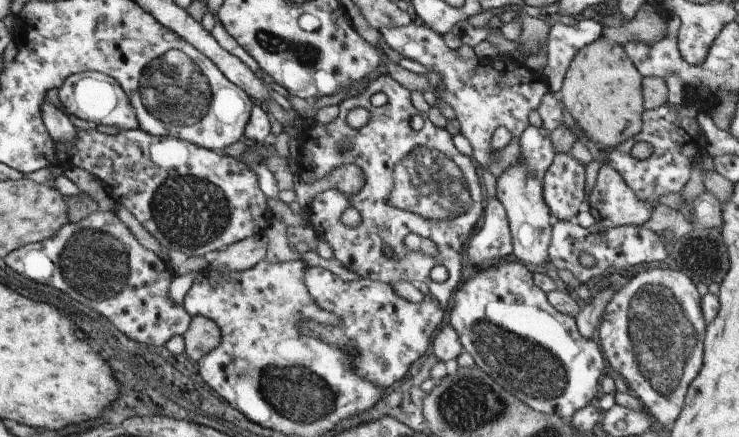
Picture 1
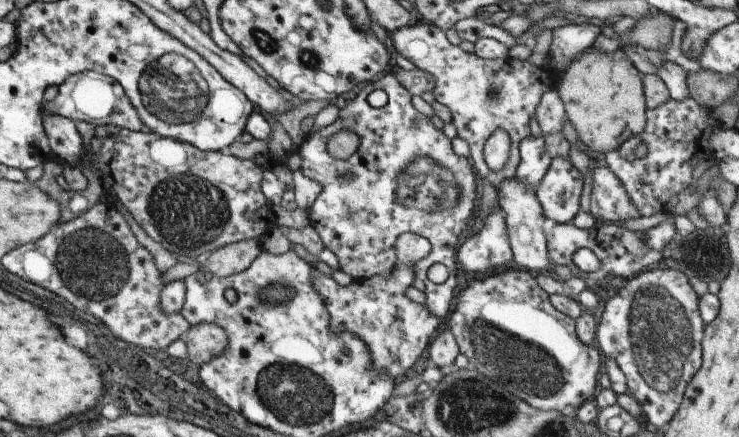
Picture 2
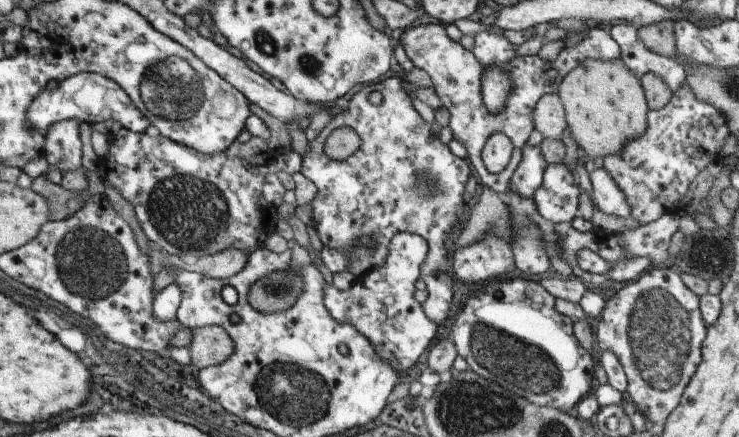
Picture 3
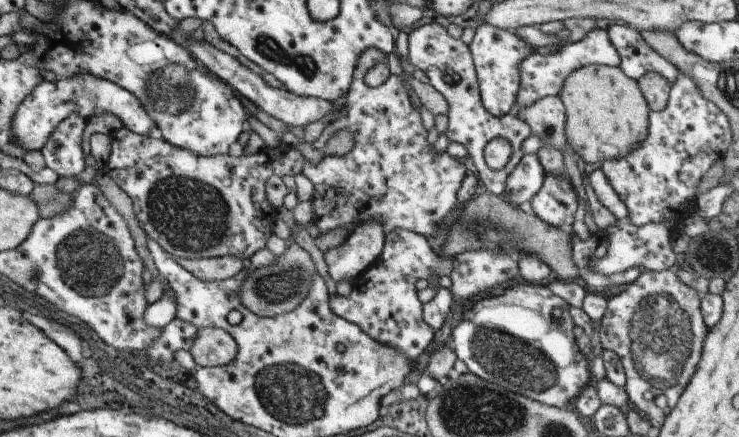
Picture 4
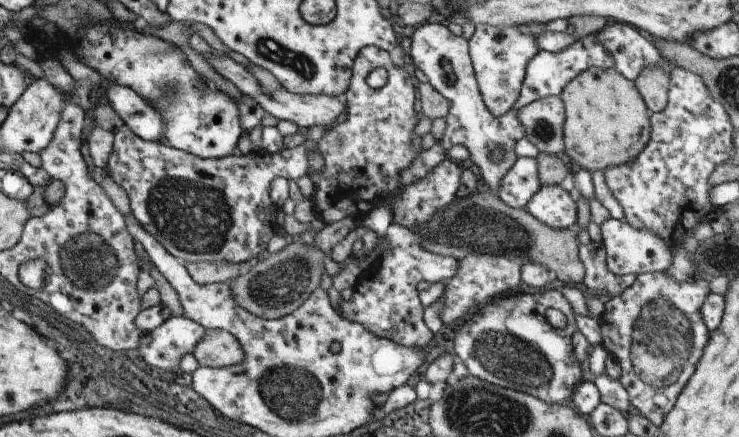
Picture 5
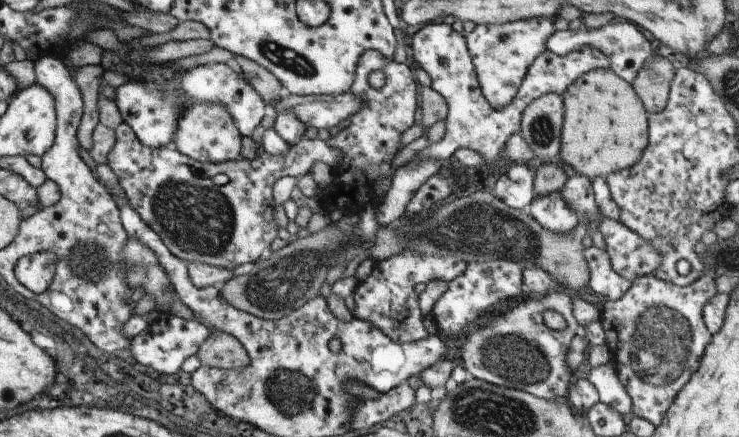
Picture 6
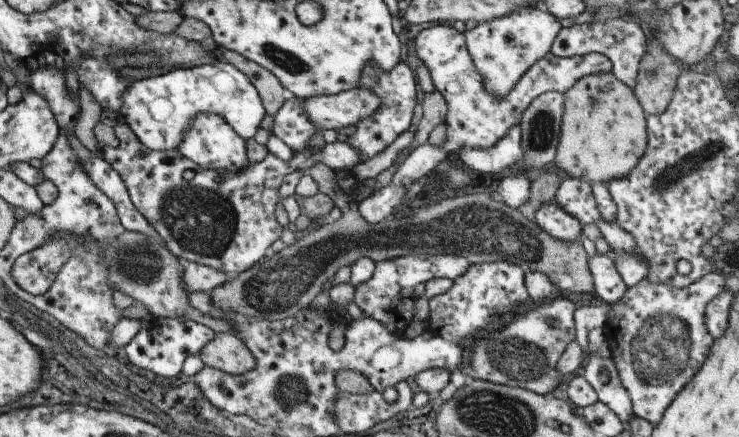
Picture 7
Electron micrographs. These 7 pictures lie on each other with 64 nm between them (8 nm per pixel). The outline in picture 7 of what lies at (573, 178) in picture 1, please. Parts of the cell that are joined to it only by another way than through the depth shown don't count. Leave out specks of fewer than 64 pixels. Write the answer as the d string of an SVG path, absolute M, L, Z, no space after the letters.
M555 202L541 206L535 212L535 224L547 232L553 240L561 240L561 242L581 242L581 224L577 218L569 216L565 210L561 210Z

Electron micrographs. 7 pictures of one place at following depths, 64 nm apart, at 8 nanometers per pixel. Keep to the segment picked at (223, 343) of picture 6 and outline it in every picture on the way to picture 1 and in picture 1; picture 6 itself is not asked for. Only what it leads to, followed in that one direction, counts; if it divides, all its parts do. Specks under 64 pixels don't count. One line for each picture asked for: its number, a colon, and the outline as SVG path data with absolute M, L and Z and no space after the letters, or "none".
1: M197 316L197 318L191 318L191 324L181 338L185 340L185 354L191 360L199 362L203 356L207 356L211 350L219 346L221 330L209 318Z
2: M217 324L191 326L183 334L183 342L187 346L187 358L191 360L191 364L197 364L199 368L209 360L221 356L229 344L227 332Z
3: M203 326L191 330L189 356L197 370L225 362L235 350L231 336L221 326Z
4: M203 326L197 332L189 354L193 356L197 368L227 366L237 358L237 344L227 330Z
5: M205 330L201 342L193 350L201 368L229 368L243 362L245 352L237 338L227 330Z

